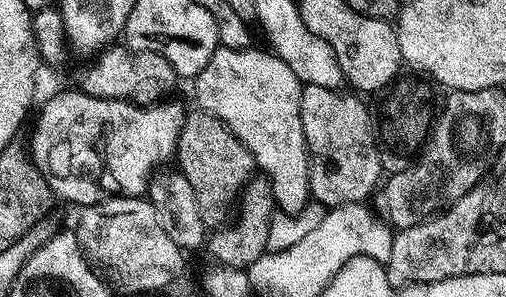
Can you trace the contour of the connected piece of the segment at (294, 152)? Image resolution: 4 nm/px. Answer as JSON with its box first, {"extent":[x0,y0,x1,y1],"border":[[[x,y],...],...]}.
{"extent":[192,45,310,212],"border":[[[219,45],[204,68],[192,79],[194,94],[205,113],[219,120],[248,148],[257,167],[266,170],[270,191],[279,211],[298,212],[308,201],[310,176],[308,173],[308,155],[306,141],[302,136],[300,124],[300,96],[304,83],[273,53],[265,49],[239,48]]]}

